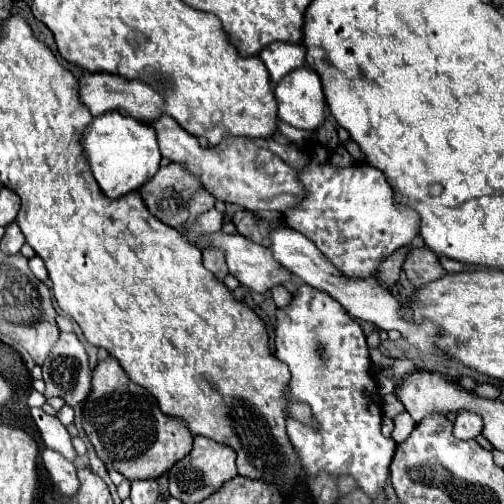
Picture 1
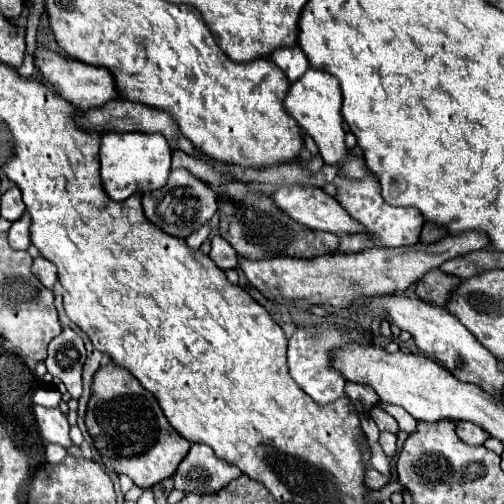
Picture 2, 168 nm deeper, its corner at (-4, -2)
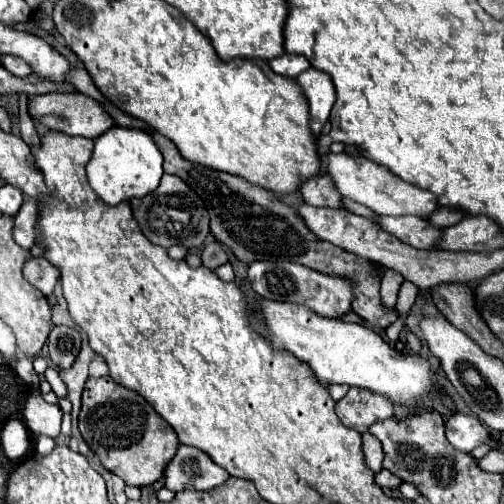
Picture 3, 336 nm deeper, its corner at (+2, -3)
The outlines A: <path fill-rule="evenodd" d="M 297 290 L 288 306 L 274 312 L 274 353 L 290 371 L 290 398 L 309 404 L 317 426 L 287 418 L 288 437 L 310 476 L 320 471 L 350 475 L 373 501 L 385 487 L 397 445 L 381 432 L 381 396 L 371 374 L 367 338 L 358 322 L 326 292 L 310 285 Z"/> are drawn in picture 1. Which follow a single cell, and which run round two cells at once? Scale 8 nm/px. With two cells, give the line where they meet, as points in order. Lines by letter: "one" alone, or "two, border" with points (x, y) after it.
A: one

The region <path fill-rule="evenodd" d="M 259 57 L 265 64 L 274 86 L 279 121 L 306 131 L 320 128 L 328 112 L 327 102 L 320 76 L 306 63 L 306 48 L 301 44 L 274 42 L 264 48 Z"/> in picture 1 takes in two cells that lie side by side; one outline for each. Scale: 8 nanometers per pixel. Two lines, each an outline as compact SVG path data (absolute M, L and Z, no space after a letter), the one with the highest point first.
M274 42L264 48L259 57L269 72L273 86L278 85L289 72L307 65L306 48L301 44Z
M305 65L283 76L278 85L274 86L274 97L277 103L277 116L279 121L284 122L296 129L316 131L324 124L327 102L323 92L320 76L310 66Z

